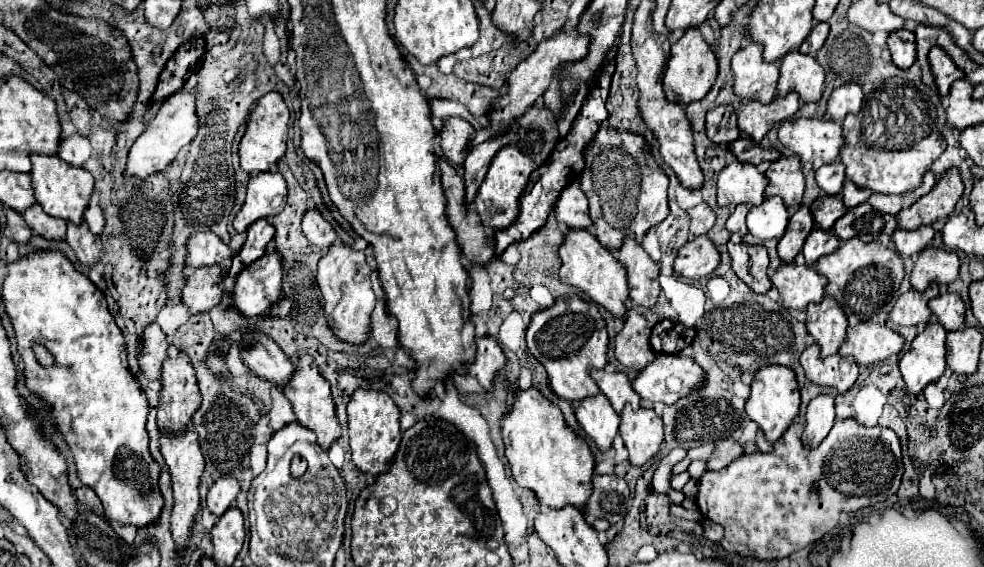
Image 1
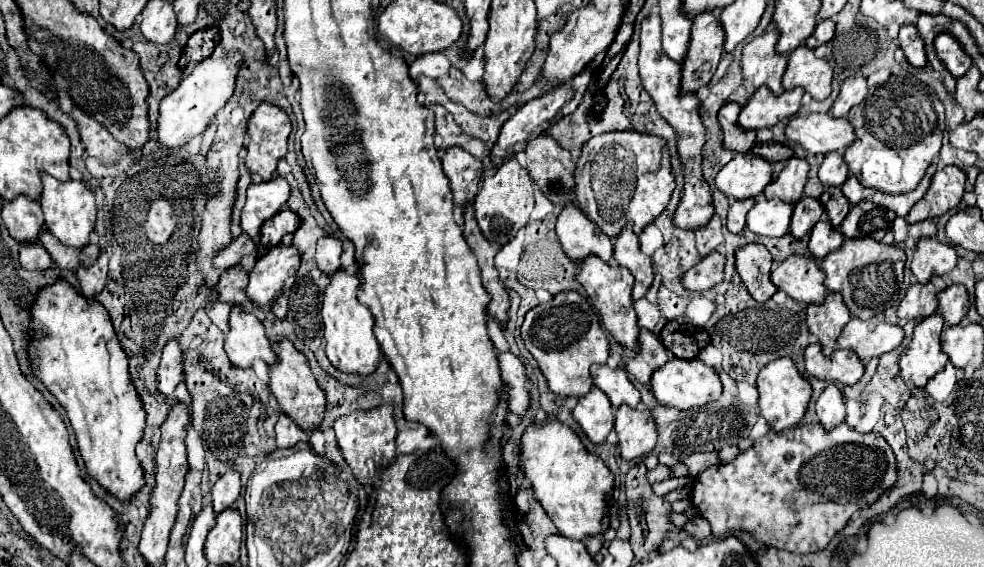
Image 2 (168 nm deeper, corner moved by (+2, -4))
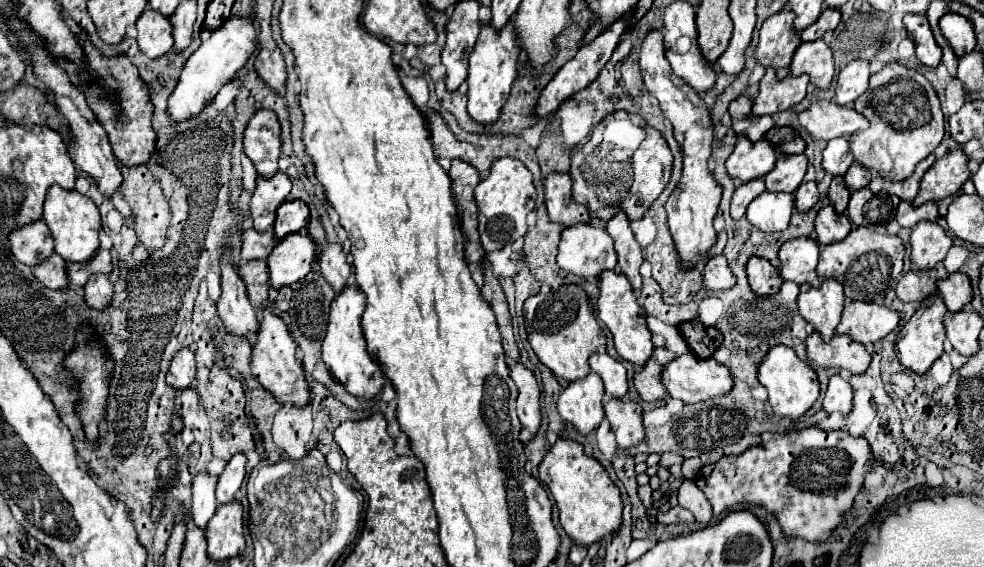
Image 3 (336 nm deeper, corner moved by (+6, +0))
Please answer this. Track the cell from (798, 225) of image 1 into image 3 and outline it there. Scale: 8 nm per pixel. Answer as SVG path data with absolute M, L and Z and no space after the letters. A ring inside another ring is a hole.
M804 182L804 184L800 184L800 188L796 190L794 198L796 198L796 210L808 212L820 200L816 182Z

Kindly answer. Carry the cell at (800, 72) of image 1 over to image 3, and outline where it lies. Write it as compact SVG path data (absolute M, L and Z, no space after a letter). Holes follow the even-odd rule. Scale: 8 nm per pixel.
M824 40L816 42L802 42L798 50L794 52L792 64L790 64L790 74L800 76L808 74L810 82L826 90L830 88L832 76L834 76L834 60L832 60L832 50L824 44Z

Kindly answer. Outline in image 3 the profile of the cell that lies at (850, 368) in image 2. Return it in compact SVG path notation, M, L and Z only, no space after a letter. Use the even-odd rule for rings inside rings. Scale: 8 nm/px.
M818 332L806 338L808 360L822 368L844 368L850 374L862 374L870 364L870 354L862 344L856 344L850 336L834 336L830 342L822 342Z

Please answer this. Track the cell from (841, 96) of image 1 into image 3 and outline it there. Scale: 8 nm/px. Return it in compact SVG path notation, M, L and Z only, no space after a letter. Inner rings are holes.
M854 60L848 66L844 66L836 80L834 102L840 106L852 106L854 100L866 92L870 76L866 60Z

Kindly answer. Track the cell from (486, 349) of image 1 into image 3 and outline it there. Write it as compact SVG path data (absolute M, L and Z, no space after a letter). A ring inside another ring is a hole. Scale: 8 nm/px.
M516 362L510 366L510 378L514 380L518 388L518 418L522 426L530 432L536 434L540 426L540 388L538 382L524 364Z

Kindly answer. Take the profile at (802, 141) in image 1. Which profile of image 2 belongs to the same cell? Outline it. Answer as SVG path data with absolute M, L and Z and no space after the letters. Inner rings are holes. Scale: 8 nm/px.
M828 114L794 116L786 126L786 136L790 142L800 144L810 154L828 154L832 150L844 152L856 140L856 132L854 132L852 124L848 122L848 118L832 118Z

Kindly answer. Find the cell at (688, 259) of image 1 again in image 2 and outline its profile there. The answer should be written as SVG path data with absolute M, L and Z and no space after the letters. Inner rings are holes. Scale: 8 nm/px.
M710 252L706 258L702 258L694 268L690 268L684 274L684 288L690 292L702 292L720 284L722 278L724 278L724 256L720 252Z

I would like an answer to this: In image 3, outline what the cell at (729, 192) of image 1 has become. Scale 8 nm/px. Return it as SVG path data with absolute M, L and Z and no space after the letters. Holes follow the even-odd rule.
M744 136L738 138L734 152L726 160L726 172L730 178L740 182L750 182L764 178L776 162L776 152L768 140L748 142Z

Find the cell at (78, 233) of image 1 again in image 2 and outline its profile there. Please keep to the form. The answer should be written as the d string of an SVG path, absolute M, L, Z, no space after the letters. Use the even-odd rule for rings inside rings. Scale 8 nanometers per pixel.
M102 250L100 258L96 264L92 264L90 268L80 266L76 272L80 286L82 286L82 294L86 298L94 298L96 294L100 294L106 288L106 280L108 280L108 256Z

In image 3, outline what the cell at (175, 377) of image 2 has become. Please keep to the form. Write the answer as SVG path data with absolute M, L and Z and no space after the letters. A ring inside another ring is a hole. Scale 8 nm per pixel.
M182 348L174 354L174 358L170 360L170 368L166 372L166 382L172 388L188 388L194 380L194 352L190 348Z

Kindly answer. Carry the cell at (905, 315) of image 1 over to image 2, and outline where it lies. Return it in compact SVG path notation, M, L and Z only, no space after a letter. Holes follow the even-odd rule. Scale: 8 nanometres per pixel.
M932 276L928 284L912 284L900 302L898 318L926 318L938 308L938 292L946 288L940 276Z

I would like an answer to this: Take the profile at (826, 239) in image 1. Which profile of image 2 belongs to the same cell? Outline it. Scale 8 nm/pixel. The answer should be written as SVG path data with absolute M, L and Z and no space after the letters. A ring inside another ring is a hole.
M820 220L810 232L808 248L816 260L822 260L826 254L840 248L842 242L844 242L844 234L838 228L832 228L828 220Z

